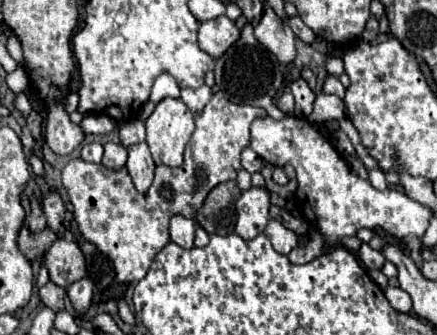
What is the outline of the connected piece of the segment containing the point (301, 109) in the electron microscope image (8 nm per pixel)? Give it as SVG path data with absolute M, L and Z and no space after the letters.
M298 79L298 81L294 81L292 85L290 85L290 89L292 89L292 95L294 95L294 99L296 99L296 109L294 109L294 113L298 115L298 117L308 117L310 115L310 111L312 111L312 105L314 105L314 93L310 91L310 87L308 87L308 83L304 81L304 79Z

